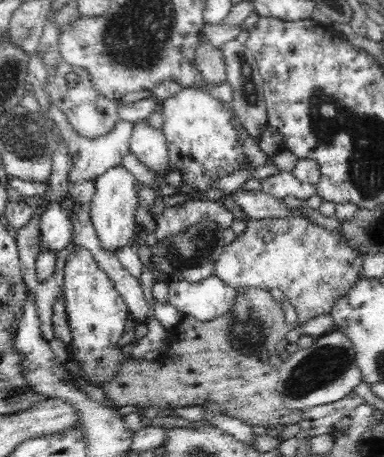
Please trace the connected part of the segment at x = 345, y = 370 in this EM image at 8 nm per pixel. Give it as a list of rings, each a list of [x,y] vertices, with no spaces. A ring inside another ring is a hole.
[[[338,329],[316,337],[309,347],[299,348],[278,367],[278,393],[283,397],[287,408],[300,412],[306,412],[314,406],[338,402],[363,382],[354,343]]]

